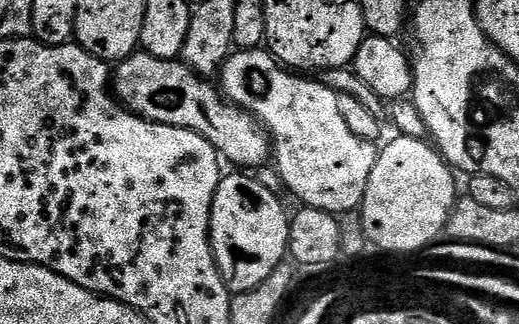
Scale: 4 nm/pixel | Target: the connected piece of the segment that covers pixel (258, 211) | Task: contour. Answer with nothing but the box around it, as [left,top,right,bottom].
[209,175,291,294]

